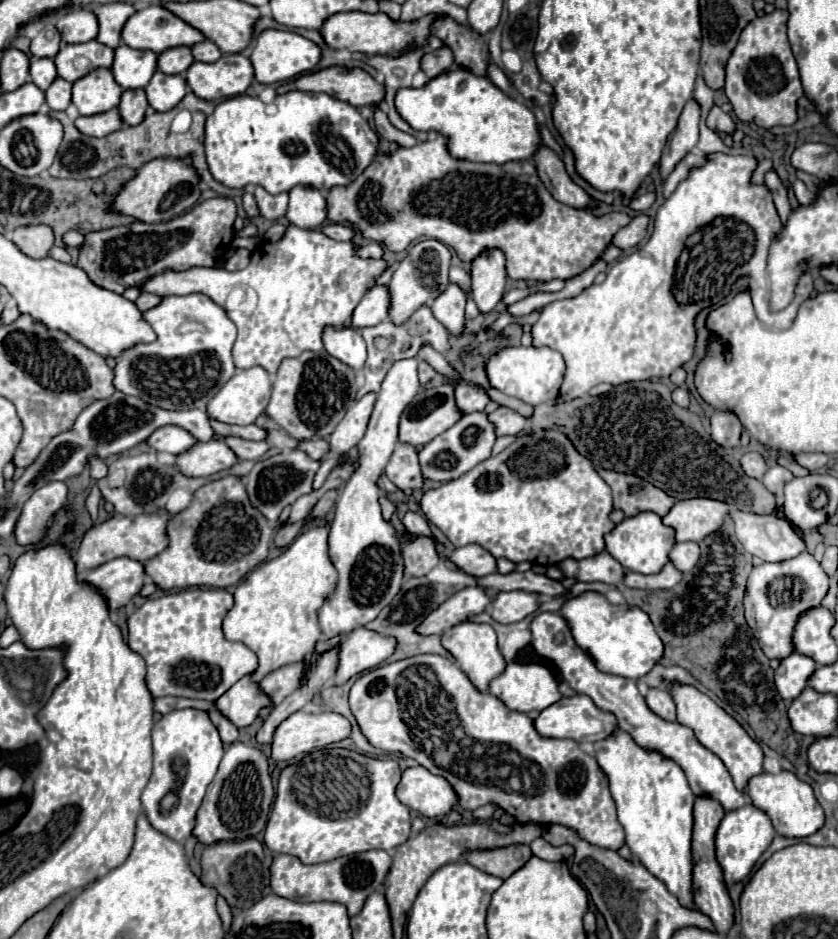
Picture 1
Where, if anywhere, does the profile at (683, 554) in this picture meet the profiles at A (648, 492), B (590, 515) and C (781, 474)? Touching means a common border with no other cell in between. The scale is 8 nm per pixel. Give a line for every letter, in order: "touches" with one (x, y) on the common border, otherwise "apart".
A: apart
B: apart
C: apart

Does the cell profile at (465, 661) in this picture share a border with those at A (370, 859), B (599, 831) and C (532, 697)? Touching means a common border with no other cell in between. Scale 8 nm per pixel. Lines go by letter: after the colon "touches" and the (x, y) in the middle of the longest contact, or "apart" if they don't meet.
A: apart
B: touches (469, 679)
C: touches (497, 677)

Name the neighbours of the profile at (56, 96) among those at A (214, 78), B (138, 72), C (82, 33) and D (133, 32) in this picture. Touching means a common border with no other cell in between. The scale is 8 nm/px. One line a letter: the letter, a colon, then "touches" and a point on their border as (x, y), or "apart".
A: apart
B: apart
C: apart
D: apart

